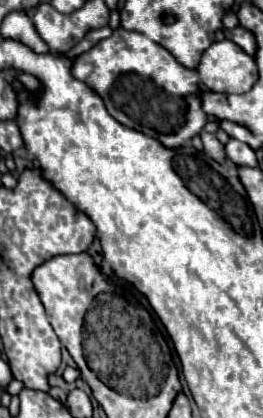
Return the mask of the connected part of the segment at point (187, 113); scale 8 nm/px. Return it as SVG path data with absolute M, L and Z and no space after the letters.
M118 27L112 37L74 59L72 75L104 99L108 113L116 121L158 139L166 147L184 145L206 123L206 113L200 105L198 73L180 65L162 45L142 33Z

